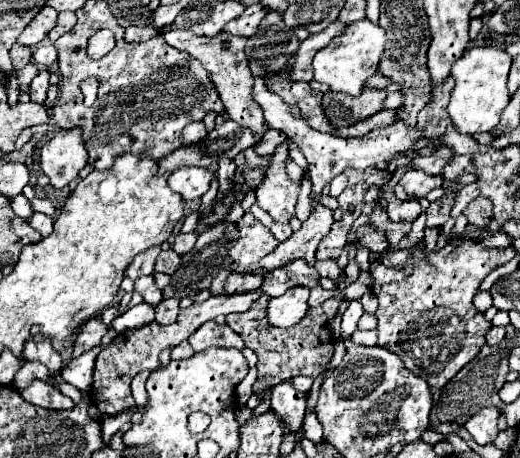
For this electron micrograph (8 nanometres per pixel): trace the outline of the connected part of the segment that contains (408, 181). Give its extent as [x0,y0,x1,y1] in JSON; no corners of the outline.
[401,170,451,198]

